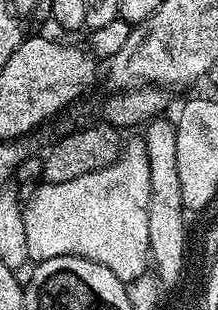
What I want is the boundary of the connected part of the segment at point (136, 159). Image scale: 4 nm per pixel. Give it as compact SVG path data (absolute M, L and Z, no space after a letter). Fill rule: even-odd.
M137 138L124 145L121 155L105 168L85 173L59 185L42 183L37 193L23 204L23 231L27 238L30 261L40 262L60 256L82 256L96 264L107 266L111 274L123 281L139 278L151 264L147 238L147 206L151 198L151 169L144 139Z

